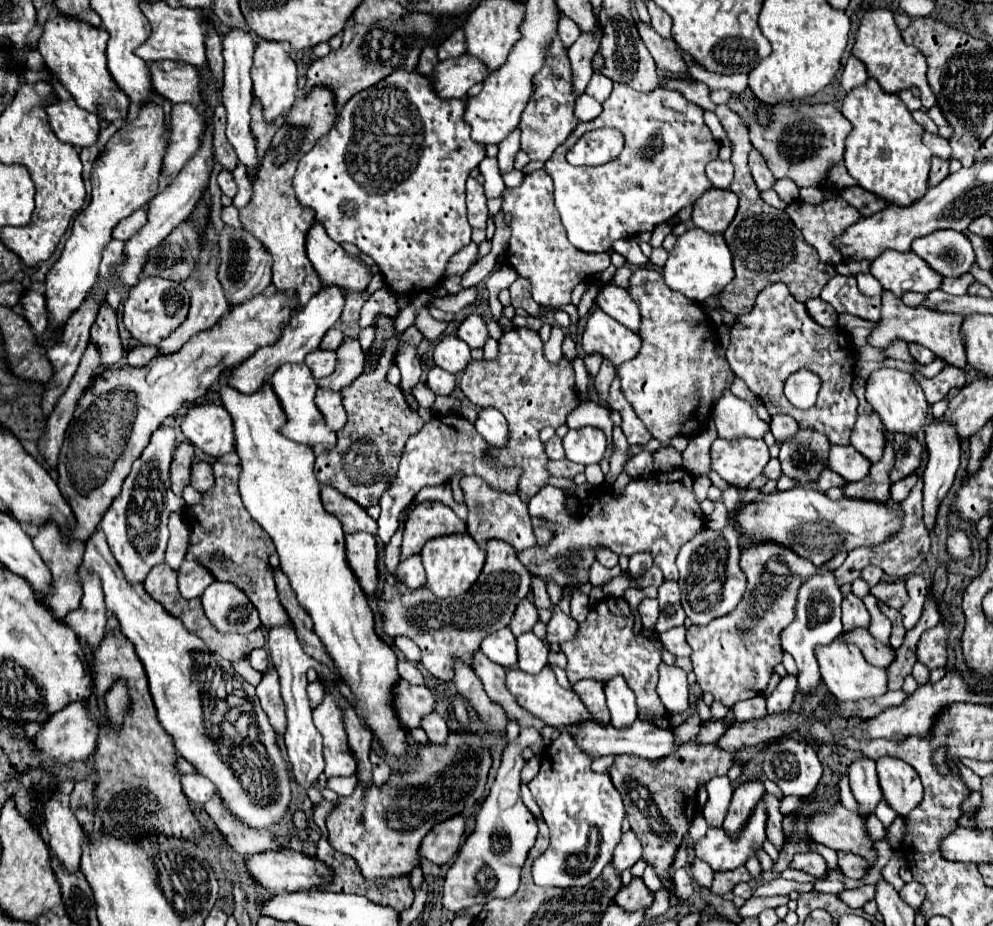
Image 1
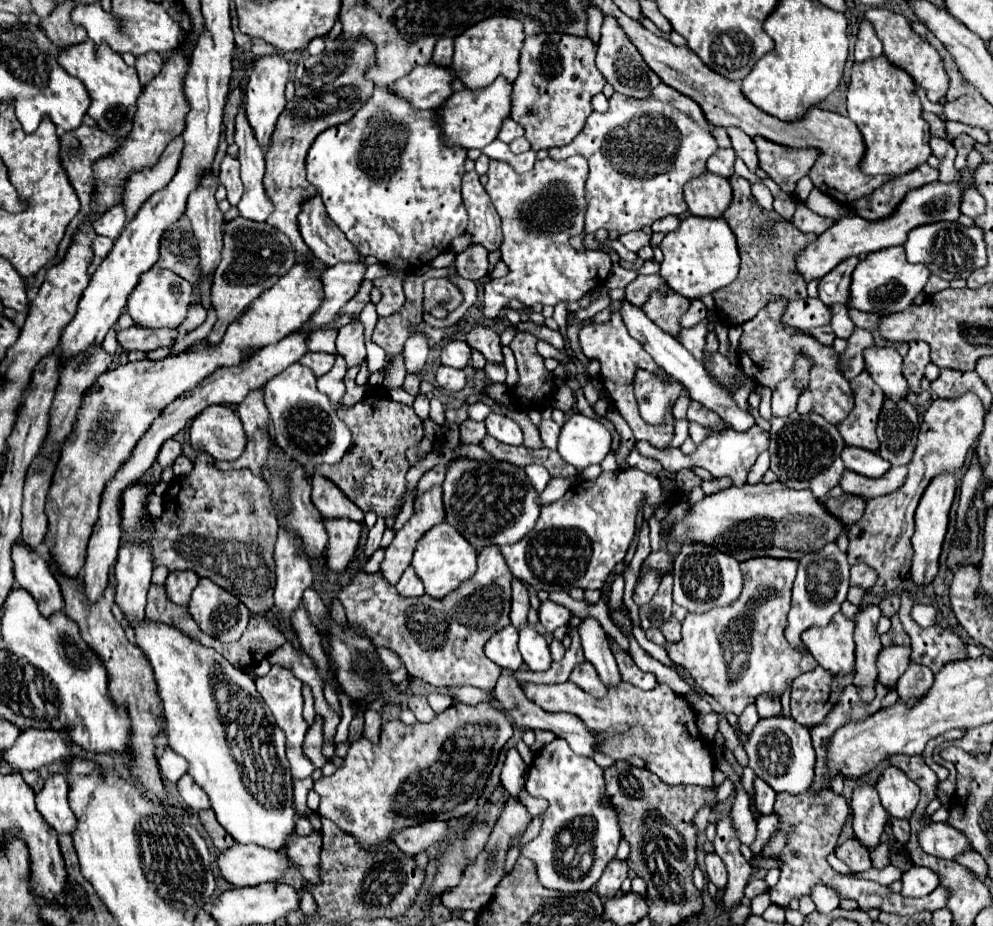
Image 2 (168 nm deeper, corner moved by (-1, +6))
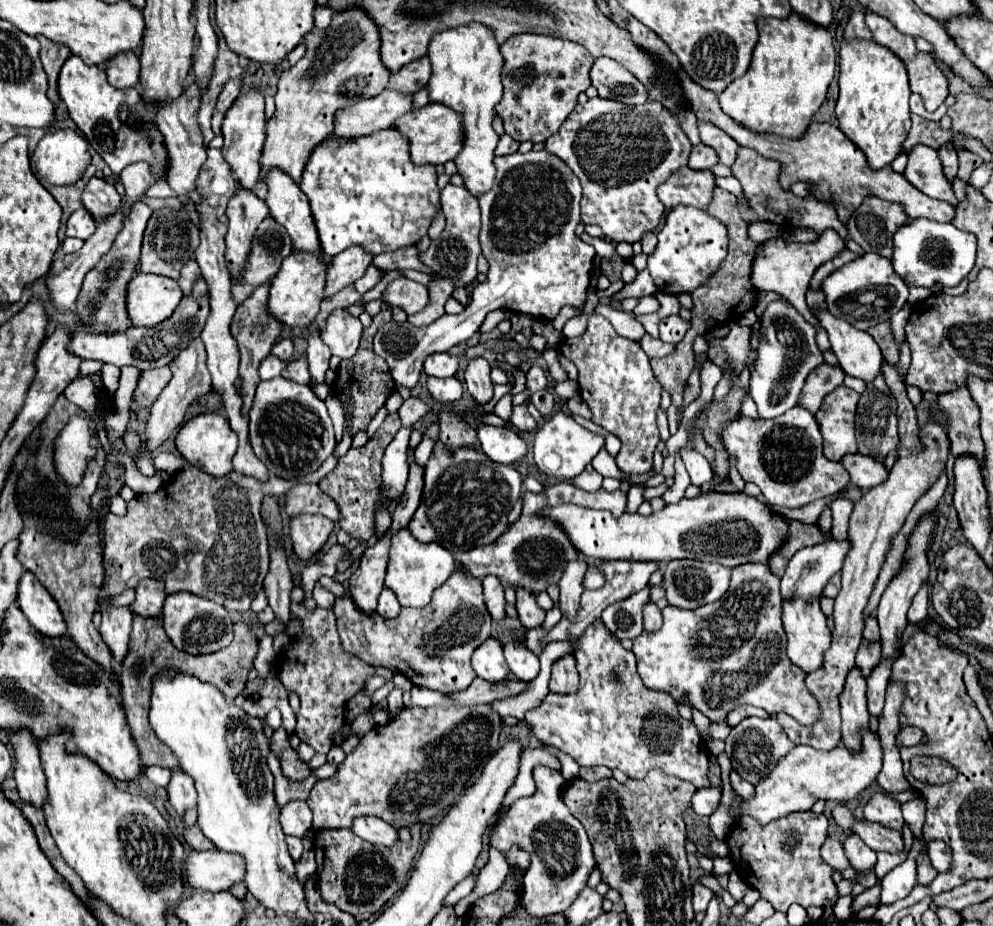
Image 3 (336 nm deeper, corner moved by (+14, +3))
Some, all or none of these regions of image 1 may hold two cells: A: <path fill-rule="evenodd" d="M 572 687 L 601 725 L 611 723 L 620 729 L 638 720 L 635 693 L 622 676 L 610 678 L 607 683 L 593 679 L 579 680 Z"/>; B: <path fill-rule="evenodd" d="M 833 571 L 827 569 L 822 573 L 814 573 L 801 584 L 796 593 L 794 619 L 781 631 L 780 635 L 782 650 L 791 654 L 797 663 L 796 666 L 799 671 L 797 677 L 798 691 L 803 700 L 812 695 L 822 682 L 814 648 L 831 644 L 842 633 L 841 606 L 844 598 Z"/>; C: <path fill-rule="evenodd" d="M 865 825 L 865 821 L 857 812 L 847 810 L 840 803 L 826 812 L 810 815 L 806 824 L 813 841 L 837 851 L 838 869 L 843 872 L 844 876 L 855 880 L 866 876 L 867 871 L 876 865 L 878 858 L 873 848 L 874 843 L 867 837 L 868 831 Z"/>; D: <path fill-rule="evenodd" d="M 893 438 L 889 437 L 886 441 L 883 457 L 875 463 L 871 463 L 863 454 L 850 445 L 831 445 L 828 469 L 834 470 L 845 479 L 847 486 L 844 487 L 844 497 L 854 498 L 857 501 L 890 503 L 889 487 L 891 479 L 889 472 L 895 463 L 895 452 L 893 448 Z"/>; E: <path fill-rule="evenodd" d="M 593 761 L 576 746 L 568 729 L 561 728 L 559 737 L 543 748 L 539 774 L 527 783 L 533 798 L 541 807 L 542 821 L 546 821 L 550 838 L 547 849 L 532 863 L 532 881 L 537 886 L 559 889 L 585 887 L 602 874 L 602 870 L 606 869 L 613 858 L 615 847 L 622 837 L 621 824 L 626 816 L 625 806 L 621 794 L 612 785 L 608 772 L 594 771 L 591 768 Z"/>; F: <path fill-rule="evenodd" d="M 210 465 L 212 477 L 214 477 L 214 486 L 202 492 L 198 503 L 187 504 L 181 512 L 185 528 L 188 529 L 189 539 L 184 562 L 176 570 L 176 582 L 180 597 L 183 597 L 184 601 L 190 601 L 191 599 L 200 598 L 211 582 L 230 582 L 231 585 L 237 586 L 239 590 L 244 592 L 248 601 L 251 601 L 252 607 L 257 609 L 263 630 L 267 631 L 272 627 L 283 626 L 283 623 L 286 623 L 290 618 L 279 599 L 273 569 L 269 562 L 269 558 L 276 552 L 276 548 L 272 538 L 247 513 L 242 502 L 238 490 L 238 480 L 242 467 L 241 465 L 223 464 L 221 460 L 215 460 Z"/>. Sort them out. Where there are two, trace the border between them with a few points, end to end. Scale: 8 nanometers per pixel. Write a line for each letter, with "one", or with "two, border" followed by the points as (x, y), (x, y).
A: two, border (604, 683), (603, 693), (610, 722)
B: one
C: two, border (837, 851), (842, 850), (855, 853), (863, 859), (868, 870)
D: two, border (872, 463), (869, 472), (864, 477), (848, 483)
E: one
F: two, border (184, 561), (193, 560), (201, 565), (214, 580)

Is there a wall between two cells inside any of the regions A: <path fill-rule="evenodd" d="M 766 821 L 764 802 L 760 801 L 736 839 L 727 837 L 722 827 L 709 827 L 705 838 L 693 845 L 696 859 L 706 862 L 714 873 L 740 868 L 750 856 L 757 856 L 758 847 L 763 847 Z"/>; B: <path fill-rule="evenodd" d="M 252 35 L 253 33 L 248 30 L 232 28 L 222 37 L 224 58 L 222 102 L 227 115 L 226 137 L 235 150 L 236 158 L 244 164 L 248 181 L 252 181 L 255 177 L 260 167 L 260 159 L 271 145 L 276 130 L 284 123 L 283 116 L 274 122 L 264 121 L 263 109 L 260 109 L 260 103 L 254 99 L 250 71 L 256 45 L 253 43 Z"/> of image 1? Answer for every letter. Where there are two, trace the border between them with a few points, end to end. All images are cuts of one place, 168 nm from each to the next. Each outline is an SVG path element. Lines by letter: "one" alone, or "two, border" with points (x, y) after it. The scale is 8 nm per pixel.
A: one
B: two, border (254, 99), (249, 108), (249, 126), (257, 143), (257, 155), (260, 158)

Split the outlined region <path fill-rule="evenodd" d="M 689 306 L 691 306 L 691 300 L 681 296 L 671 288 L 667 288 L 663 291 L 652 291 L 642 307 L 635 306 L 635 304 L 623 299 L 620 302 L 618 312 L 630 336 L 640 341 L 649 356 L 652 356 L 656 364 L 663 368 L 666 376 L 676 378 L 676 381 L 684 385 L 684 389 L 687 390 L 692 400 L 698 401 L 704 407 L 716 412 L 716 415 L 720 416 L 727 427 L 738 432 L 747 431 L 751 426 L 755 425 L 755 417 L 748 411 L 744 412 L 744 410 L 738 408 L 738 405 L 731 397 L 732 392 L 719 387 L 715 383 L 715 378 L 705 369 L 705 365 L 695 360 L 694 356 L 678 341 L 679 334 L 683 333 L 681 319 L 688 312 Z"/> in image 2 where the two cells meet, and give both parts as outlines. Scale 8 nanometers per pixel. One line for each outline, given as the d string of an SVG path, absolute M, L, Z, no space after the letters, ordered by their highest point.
M667 288L663 291L652 291L641 308L652 323L679 339L679 334L683 333L681 319L688 312L689 306L691 300Z
M623 299L620 302L618 312L630 336L640 341L640 344L644 346L649 356L652 356L656 364L659 364L660 368L663 368L666 376L676 378L676 381L684 385L684 389L687 390L692 400L698 401L700 404L703 404L704 407L716 412L716 415L720 416L727 427L737 430L738 432L747 431L751 426L755 425L755 417L748 411L744 412L744 410L738 408L738 405L736 405L731 397L732 392L719 387L717 383L715 383L715 378L705 369L705 365L695 360L694 356L682 346L677 338L674 338L669 332L664 332L659 326L652 323L652 320L648 319L648 316L646 316L640 306L635 306L635 304Z

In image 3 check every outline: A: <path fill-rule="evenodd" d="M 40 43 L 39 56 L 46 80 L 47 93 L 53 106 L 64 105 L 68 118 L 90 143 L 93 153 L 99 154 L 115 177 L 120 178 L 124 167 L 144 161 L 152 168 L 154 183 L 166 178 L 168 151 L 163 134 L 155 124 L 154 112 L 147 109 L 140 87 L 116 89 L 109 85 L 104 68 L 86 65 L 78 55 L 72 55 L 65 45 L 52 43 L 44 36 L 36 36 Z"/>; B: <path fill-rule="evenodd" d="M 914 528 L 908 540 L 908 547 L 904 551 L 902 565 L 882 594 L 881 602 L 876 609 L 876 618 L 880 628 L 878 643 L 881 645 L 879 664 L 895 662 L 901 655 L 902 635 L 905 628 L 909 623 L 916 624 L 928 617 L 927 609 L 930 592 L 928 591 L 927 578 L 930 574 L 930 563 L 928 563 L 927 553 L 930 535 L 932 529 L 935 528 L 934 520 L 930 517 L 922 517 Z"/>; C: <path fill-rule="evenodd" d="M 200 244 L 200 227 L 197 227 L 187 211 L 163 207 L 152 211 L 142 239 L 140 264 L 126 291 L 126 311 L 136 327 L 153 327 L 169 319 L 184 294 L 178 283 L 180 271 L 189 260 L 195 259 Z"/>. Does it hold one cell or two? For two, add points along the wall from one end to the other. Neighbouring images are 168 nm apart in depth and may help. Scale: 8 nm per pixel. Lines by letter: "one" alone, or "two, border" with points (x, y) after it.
A: two, border (71, 55), (64, 61), (57, 76), (57, 94), (63, 104)
B: two, border (926, 580), (912, 596), (906, 612), (906, 619), (909, 622)
C: two, border (137, 271), (164, 275), (177, 280)

